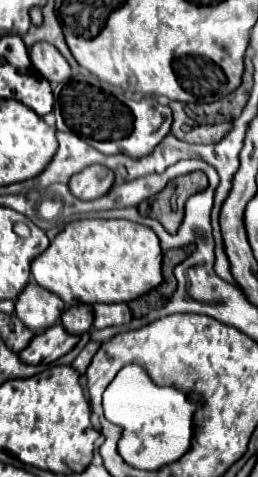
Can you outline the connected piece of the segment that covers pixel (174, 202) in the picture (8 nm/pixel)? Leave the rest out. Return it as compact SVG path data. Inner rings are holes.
M194 171L190 175L184 175L184 177L176 177L172 179L164 191L160 191L158 195L152 197L150 205L152 205L152 211L150 211L150 217L158 219L166 231L170 233L176 233L182 219L184 219L184 203L190 195L206 189L208 185L208 179L202 171Z

